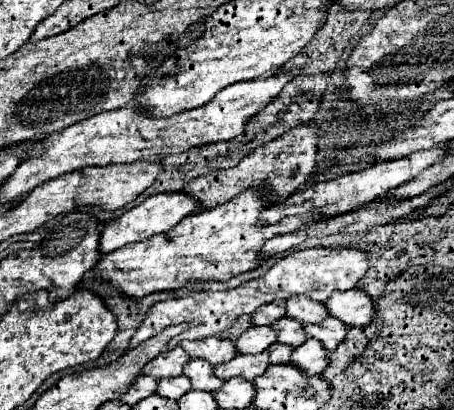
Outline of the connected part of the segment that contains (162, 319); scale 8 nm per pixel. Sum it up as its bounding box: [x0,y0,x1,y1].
[130,249,368,351]

